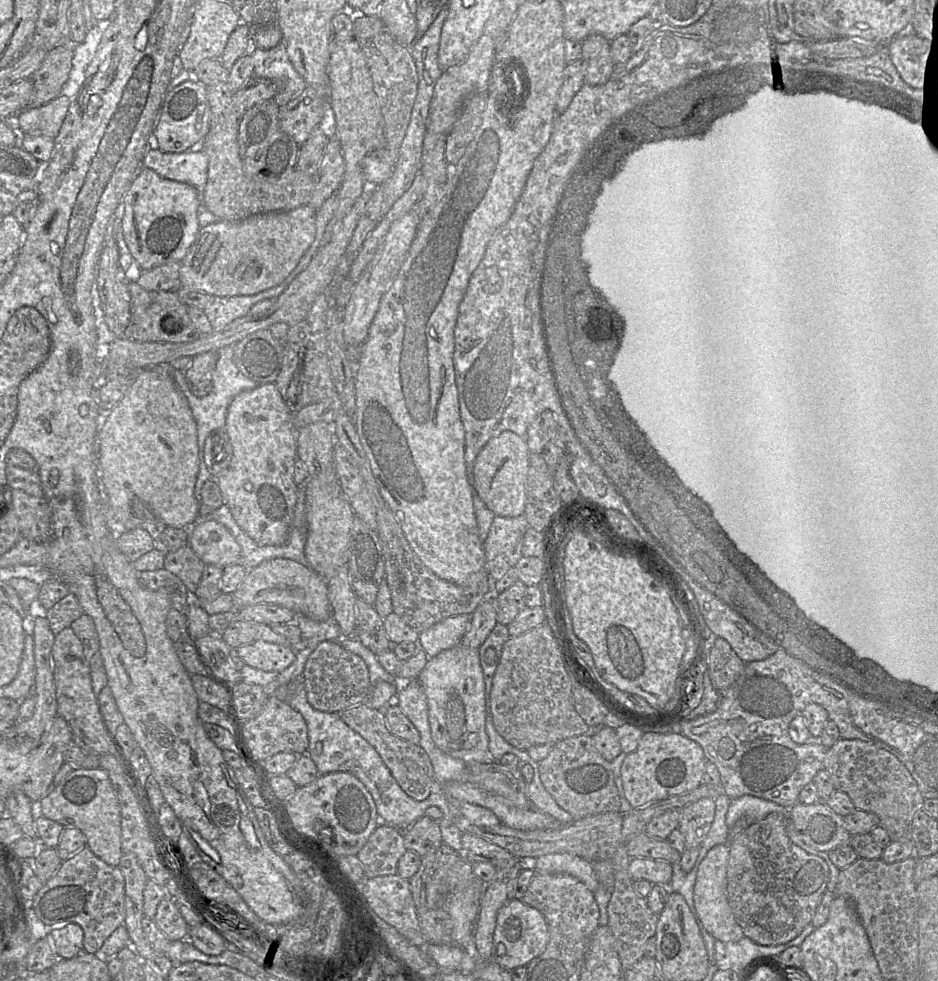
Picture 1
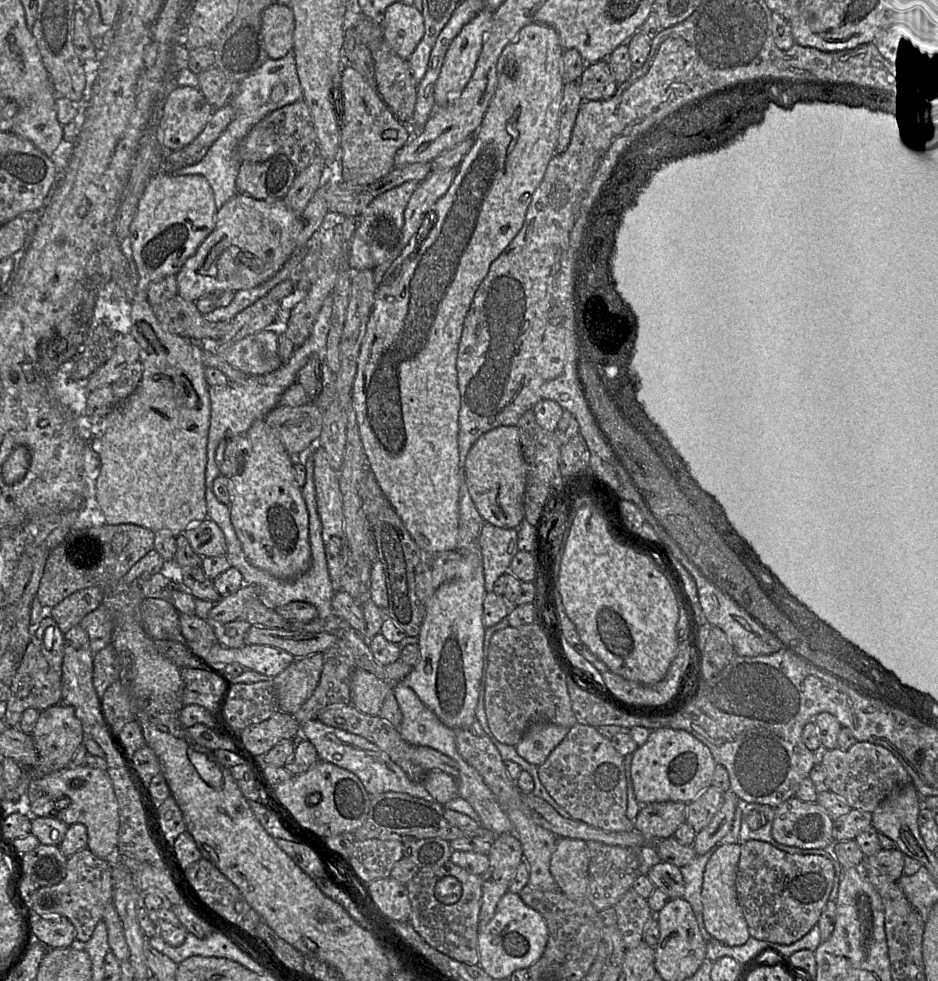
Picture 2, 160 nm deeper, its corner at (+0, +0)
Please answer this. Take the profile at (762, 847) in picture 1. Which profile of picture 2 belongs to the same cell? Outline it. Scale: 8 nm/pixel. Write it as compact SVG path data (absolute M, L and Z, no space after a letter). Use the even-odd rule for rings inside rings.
M760 840L742 843L736 891L750 936L782 945L801 939L817 924L829 898L833 877L834 867L823 856L791 854Z

